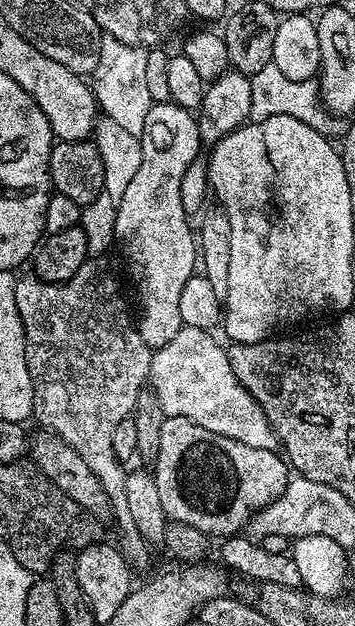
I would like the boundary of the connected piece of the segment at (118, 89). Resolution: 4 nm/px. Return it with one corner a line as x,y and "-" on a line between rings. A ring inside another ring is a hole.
103,35
99,48
99,64
95,67
90,82
103,115
138,137
142,134
146,117
154,103
150,98
150,90
147,89
148,53
145,48
130,47
113,36

